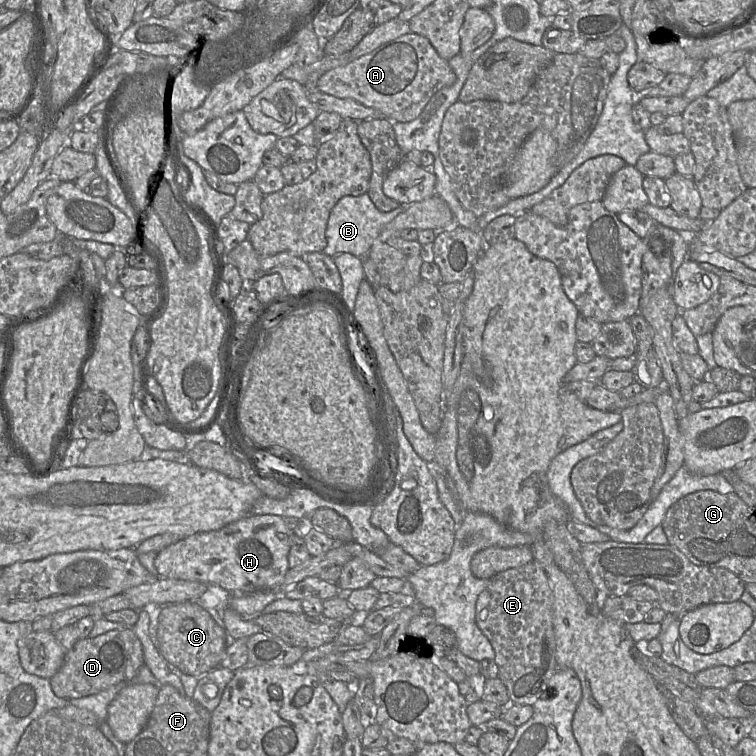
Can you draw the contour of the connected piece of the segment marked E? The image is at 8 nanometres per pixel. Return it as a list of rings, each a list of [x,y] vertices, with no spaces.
[[[537,562],[515,567],[496,574],[478,596],[476,624],[495,651],[498,678],[506,686],[511,703],[532,705],[540,698],[549,697],[549,680],[558,669],[553,626],[554,596],[544,569]]]

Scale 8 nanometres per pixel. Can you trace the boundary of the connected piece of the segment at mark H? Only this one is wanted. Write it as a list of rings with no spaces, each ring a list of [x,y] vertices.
[[[250,514],[219,530],[198,532],[179,539],[156,553],[154,565],[162,578],[199,581],[208,585],[218,585],[229,591],[232,597],[243,597],[259,591],[281,591],[280,585],[289,570],[288,554],[292,533],[293,526],[283,517],[269,514]]]

